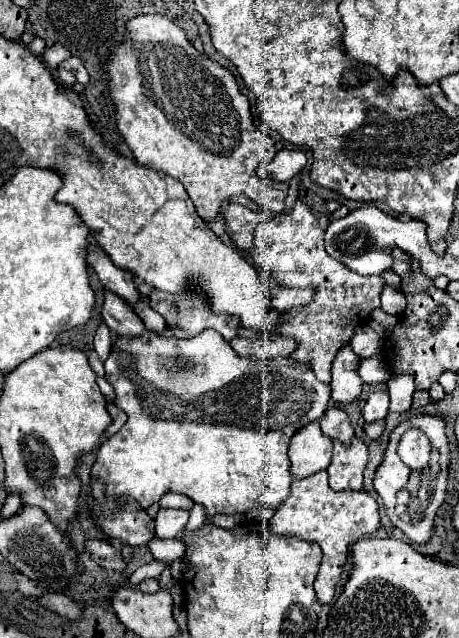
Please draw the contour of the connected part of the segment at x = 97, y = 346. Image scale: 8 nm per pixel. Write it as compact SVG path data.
M102 323L96 331L96 337L94 337L94 351L98 353L100 361L106 361L108 355L110 355L110 349L112 349L112 343L110 343L110 329Z

